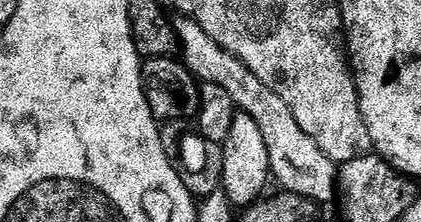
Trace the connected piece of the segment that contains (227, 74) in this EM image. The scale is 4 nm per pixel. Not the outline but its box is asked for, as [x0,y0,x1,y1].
[176,18,337,204]

